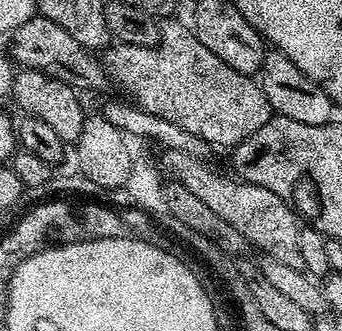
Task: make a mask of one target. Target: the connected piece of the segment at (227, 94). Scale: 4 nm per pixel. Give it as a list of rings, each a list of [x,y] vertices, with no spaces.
[[[168,19],[161,24],[160,41],[157,45],[138,47],[116,43],[103,50],[104,72],[108,74],[109,82],[113,86],[117,85],[131,104],[139,106],[150,115],[170,120],[175,126],[182,127],[190,135],[196,135],[209,146],[240,145],[248,136],[254,135],[254,131],[261,129],[274,115],[266,95],[260,90],[259,80],[253,79],[249,74],[234,71],[234,67],[222,63],[222,59],[218,59],[214,51],[198,43],[191,24],[184,22],[183,25],[176,20]]]

